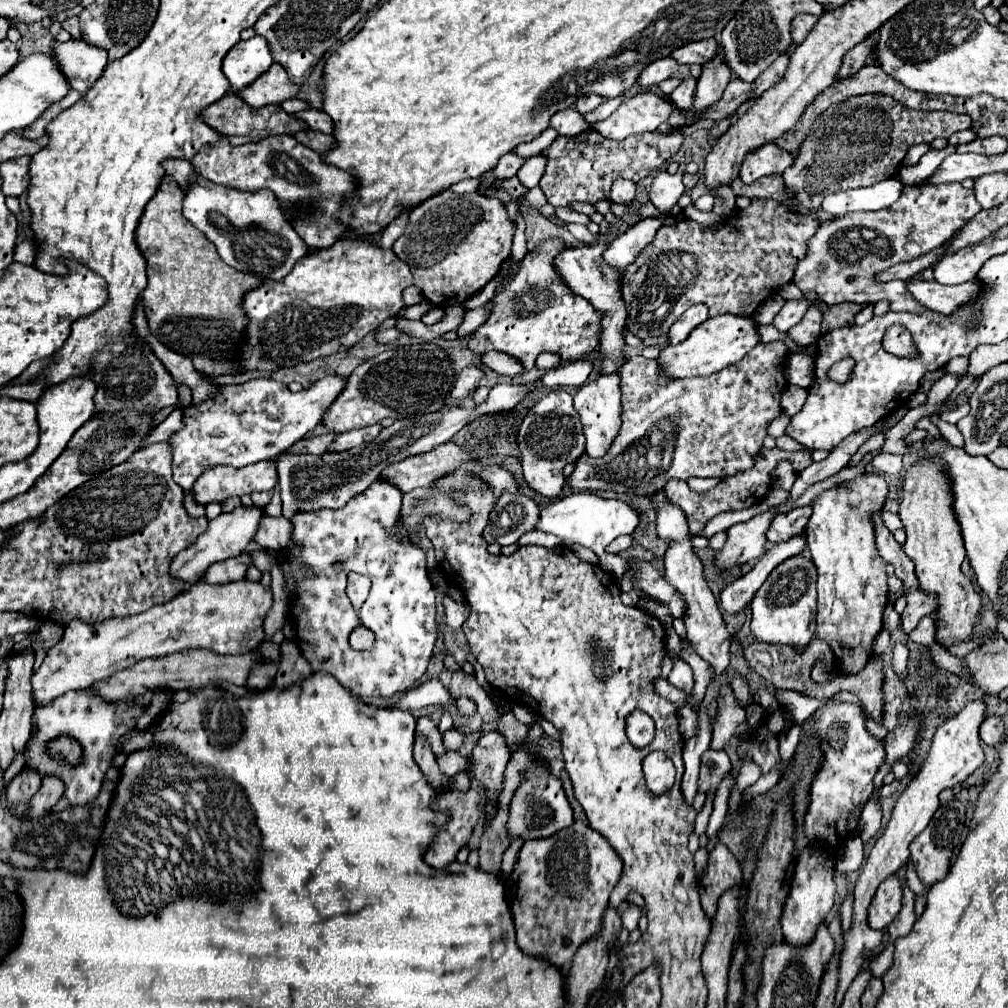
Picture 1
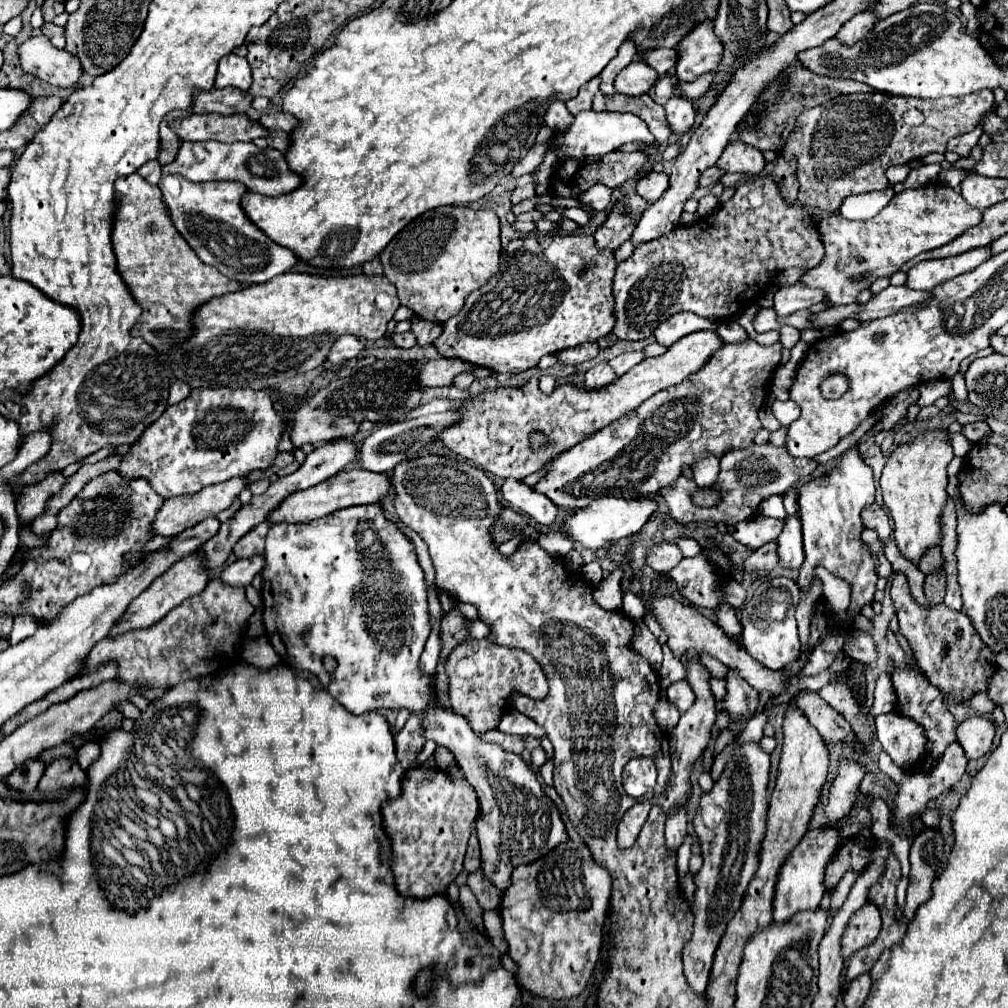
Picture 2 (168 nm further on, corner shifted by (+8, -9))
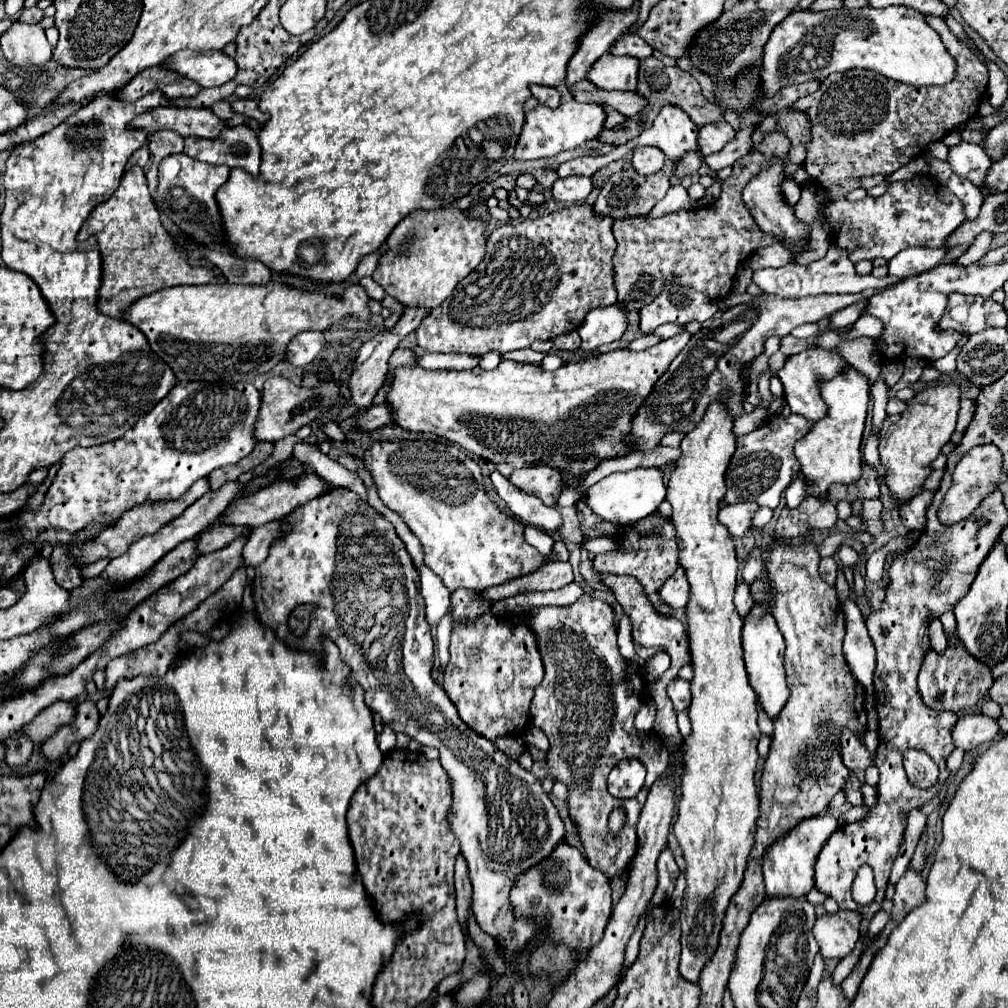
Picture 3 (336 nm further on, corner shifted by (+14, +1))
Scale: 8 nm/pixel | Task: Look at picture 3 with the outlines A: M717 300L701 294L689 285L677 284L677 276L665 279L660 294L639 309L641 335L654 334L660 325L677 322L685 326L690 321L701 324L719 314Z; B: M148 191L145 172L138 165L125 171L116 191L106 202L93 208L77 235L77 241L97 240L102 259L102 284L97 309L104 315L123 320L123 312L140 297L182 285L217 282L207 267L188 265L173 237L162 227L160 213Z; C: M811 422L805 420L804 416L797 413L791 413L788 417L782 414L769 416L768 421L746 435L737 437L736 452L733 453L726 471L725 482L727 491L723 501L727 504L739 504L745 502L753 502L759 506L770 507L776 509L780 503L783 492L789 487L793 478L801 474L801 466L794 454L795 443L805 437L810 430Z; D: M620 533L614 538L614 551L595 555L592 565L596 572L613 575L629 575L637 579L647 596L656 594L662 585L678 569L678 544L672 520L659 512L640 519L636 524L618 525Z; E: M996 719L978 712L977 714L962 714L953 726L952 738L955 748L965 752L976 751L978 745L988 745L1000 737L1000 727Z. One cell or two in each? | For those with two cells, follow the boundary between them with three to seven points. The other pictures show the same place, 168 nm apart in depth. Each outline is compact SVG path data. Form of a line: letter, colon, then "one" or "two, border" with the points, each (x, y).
A: one
B: one
C: one
D: one
E: one

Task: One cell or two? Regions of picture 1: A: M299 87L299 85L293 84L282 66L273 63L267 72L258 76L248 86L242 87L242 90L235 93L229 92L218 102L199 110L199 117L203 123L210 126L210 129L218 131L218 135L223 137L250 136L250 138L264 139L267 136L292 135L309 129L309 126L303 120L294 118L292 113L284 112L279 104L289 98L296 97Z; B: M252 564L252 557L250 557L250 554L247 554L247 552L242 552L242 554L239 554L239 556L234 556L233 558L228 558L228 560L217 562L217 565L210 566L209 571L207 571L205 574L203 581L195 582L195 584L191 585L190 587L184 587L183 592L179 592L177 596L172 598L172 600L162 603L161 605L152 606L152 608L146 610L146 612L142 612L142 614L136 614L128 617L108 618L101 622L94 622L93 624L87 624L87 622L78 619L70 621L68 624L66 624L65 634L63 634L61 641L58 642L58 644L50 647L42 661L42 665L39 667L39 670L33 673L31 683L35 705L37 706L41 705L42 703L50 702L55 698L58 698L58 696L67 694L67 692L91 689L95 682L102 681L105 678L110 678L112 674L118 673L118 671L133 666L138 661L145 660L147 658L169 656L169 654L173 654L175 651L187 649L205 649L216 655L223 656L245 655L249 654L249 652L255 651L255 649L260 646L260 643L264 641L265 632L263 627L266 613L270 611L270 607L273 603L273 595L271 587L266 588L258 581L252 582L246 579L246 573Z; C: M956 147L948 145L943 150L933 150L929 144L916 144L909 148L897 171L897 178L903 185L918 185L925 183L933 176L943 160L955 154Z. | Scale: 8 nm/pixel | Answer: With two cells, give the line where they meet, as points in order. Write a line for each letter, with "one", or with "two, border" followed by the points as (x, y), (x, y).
A: two, border (234, 93), (248, 105), (256, 107), (269, 103), (278, 105)
B: two, border (245, 579), (241, 578), (222, 583), (207, 583), (203, 581)
C: two, border (930, 149), (916, 163), (901, 165)

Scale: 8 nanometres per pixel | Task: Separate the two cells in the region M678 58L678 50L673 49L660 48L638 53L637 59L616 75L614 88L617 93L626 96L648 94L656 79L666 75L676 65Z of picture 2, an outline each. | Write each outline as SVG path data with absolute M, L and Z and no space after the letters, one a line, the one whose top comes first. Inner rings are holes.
M660 48L653 51L638 53L637 59L650 65L659 77L666 75L669 69L672 69L678 61L678 50Z
M635 59L625 69L622 69L616 80L614 88L617 93L626 96L640 96L648 94L649 89L656 83L659 75L645 62Z

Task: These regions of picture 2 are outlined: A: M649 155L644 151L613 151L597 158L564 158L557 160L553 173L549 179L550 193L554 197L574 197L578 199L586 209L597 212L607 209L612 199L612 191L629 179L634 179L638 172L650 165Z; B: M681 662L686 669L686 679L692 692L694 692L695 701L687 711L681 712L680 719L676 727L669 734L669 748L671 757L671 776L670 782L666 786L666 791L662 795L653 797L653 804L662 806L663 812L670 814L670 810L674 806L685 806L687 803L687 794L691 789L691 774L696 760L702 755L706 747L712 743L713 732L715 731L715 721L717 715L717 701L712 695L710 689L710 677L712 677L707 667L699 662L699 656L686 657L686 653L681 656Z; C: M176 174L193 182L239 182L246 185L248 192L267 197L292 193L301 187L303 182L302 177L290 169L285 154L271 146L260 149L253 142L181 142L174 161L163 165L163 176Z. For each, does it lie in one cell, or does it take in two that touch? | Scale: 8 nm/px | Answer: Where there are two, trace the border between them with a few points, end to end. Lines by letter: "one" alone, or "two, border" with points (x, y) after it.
A: two, border (612, 189), (606, 184), (594, 184), (584, 190), (577, 198)
B: one
C: one

